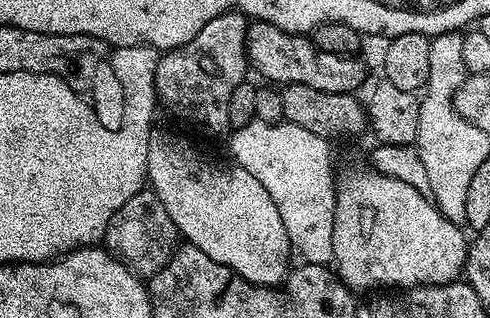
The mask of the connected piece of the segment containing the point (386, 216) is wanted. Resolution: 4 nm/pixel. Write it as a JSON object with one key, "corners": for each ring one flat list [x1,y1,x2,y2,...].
{"corners":[[381,174,378,178,362,178,362,186,346,186,346,190,340,191,342,192,342,206,334,206,334,231,332,232,332,244,334,245,333,265,336,267,338,277,350,287,351,291,370,290,380,286,386,286,382,288,438,286,450,284,461,275,469,248,467,231,459,223,450,222,445,218,423,191,412,188,389,174]]}

